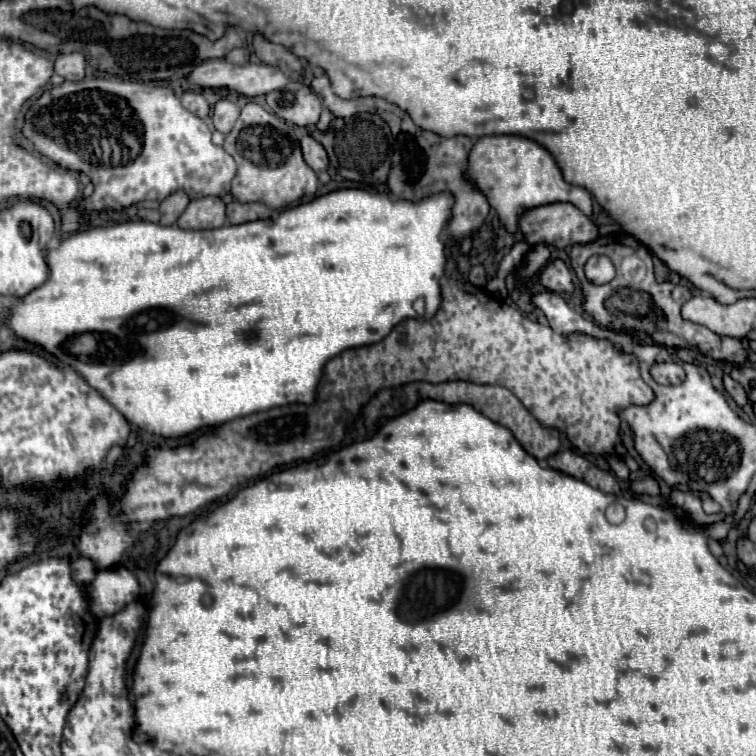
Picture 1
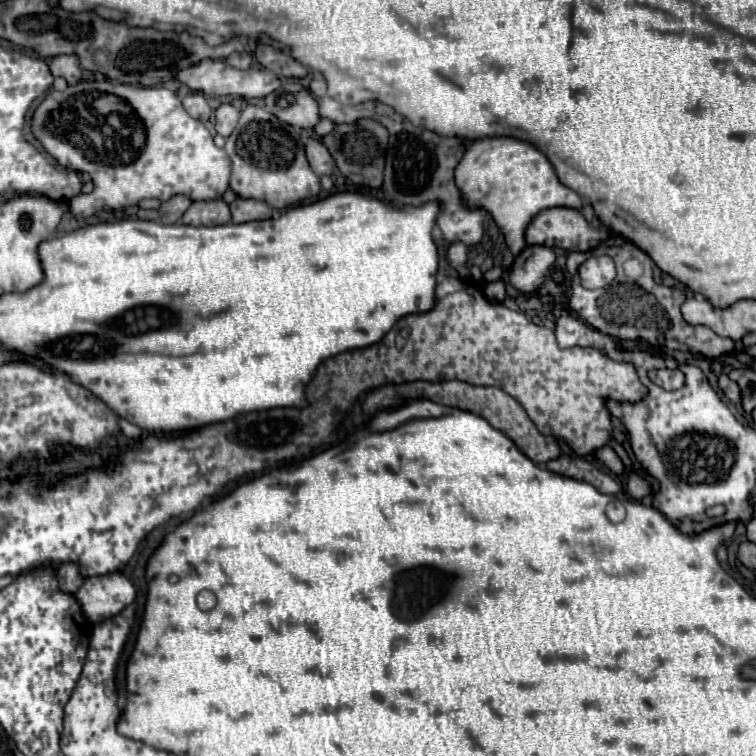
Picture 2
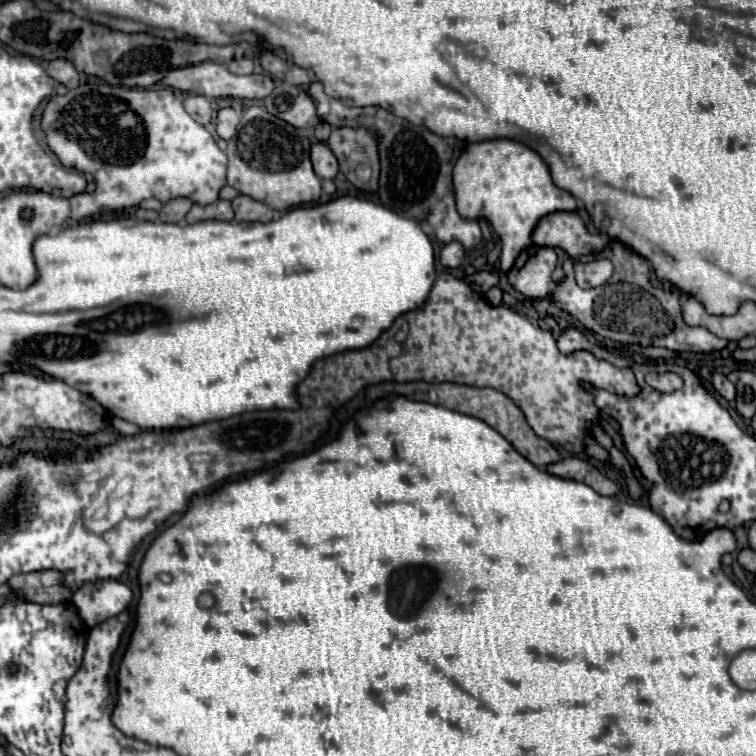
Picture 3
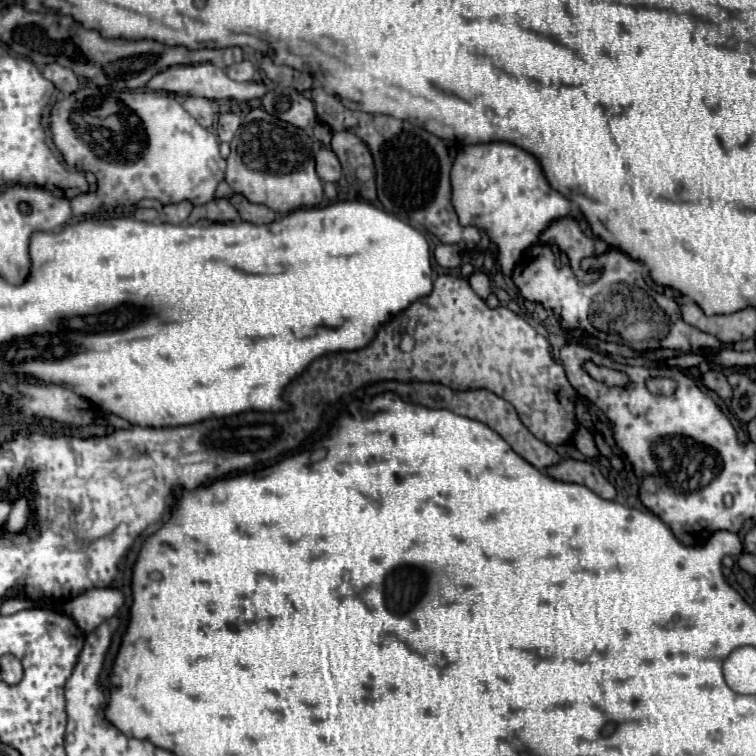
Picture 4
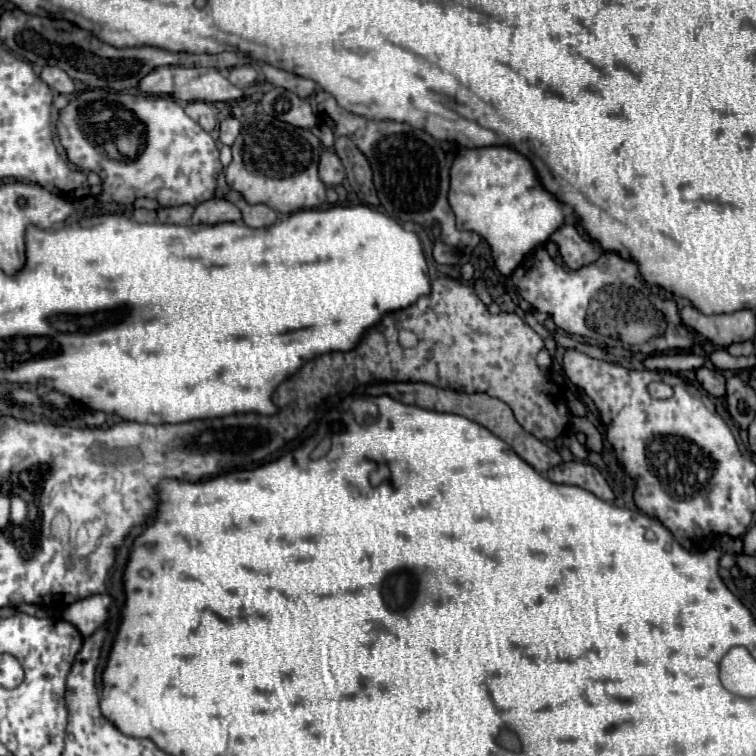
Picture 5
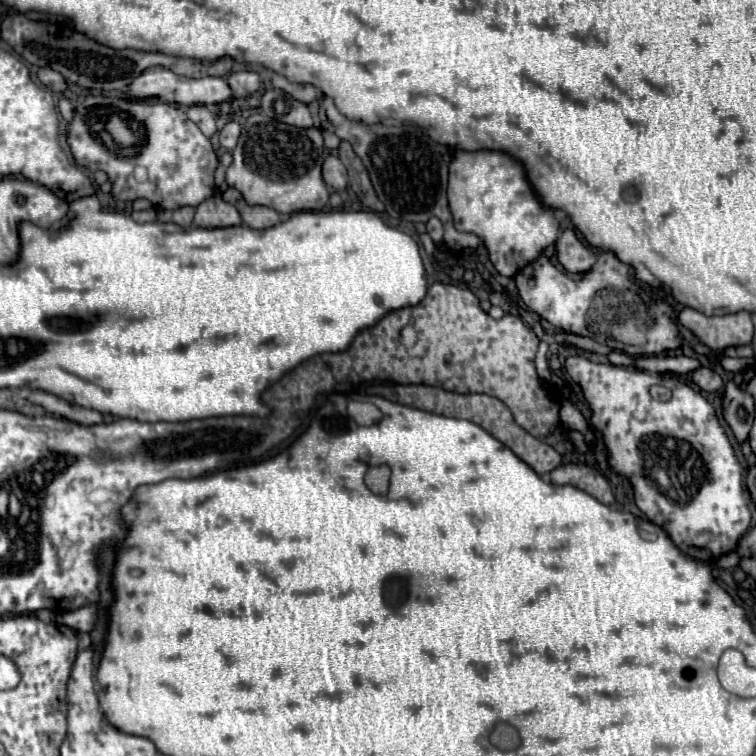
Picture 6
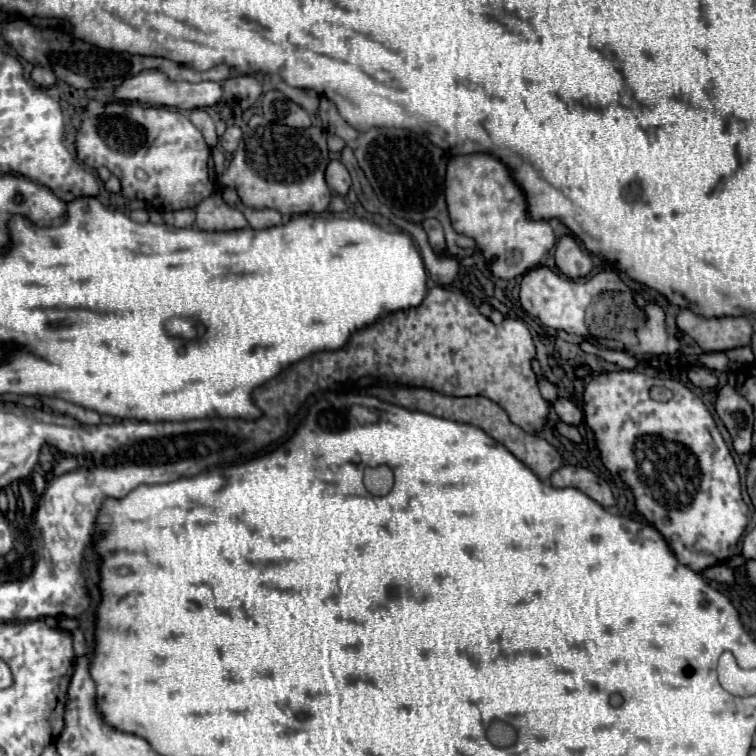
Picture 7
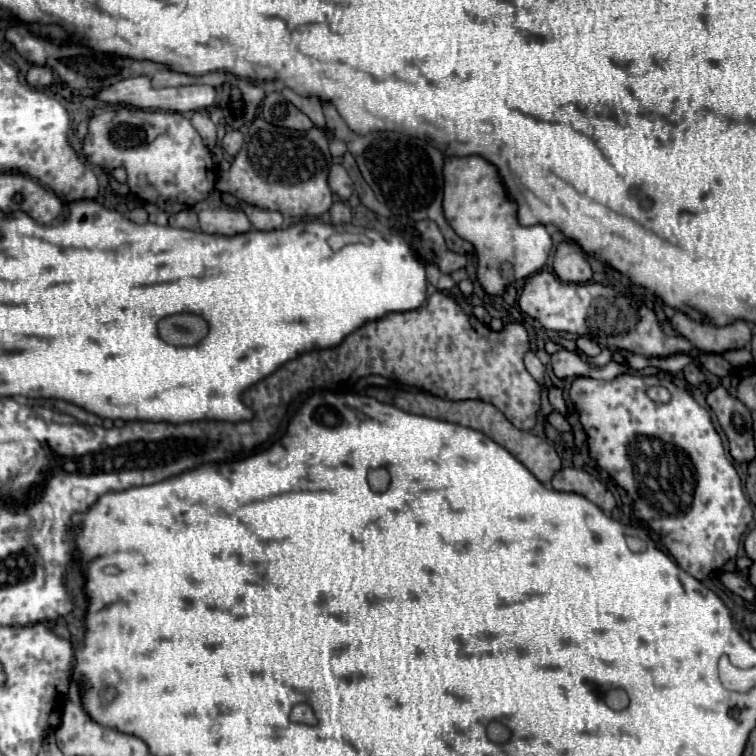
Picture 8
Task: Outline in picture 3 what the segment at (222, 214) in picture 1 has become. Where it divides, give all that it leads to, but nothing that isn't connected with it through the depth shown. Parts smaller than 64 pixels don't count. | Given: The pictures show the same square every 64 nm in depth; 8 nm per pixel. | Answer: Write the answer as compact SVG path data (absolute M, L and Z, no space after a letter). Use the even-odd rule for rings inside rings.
M216 200L208 206L200 206L194 204L192 210L186 216L188 224L196 224L200 220L232 220L234 218L234 210L232 204L228 200Z

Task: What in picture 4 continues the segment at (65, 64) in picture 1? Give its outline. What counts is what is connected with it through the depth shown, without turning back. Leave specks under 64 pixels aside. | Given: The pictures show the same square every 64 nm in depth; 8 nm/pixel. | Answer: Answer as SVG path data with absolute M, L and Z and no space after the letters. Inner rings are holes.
M48 64L42 74L64 94L72 94L78 90L78 78L74 76L74 72L68 72L68 68L60 68L60 64Z

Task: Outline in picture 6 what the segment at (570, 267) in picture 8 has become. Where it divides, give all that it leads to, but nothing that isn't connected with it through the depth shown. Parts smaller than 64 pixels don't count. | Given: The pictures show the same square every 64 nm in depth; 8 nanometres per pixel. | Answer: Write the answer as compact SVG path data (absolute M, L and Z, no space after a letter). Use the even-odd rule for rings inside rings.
M564 230L560 234L560 238L556 240L556 256L558 262L572 274L588 272L596 262L596 254L592 252L592 248L582 244L574 230Z

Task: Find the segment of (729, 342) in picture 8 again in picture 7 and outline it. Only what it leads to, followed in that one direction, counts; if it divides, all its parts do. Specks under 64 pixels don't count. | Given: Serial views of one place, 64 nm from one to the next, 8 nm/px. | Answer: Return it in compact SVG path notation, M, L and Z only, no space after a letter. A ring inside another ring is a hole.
M680 310L676 316L676 326L688 334L704 352L726 352L748 346L752 336L752 326L744 316L708 320L698 318L688 310Z

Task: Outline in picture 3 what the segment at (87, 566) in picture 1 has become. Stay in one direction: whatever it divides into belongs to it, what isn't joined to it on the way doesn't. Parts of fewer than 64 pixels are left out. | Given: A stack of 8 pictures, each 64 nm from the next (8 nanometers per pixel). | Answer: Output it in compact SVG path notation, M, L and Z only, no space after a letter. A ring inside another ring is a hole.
M32 572L14 576L8 586L16 596L36 604L66 604L72 598L72 592L60 584L58 572Z

